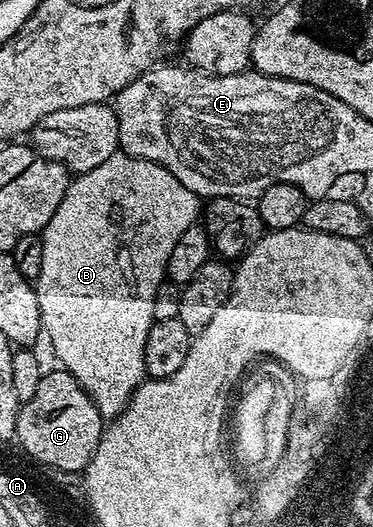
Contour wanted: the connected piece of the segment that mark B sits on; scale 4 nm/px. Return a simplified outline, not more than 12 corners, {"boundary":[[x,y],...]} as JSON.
{"boundary":[[117,154],[69,183],[34,281],[63,371],[116,412],[201,197]]}

